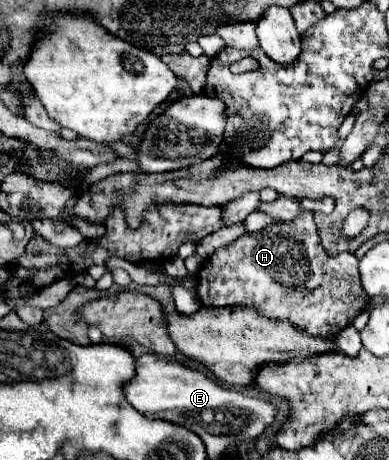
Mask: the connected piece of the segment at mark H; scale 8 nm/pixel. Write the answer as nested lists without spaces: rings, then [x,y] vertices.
[[[304,212],[290,222],[272,224],[258,234],[242,236],[232,244],[218,248],[210,258],[206,258],[202,270],[198,272],[196,292],[202,306],[256,306],[256,310],[260,310],[266,318],[288,320],[298,330],[318,338],[336,338],[336,334],[350,326],[370,302],[360,286],[358,258],[348,252],[336,258],[328,256],[320,242],[312,212]]]

